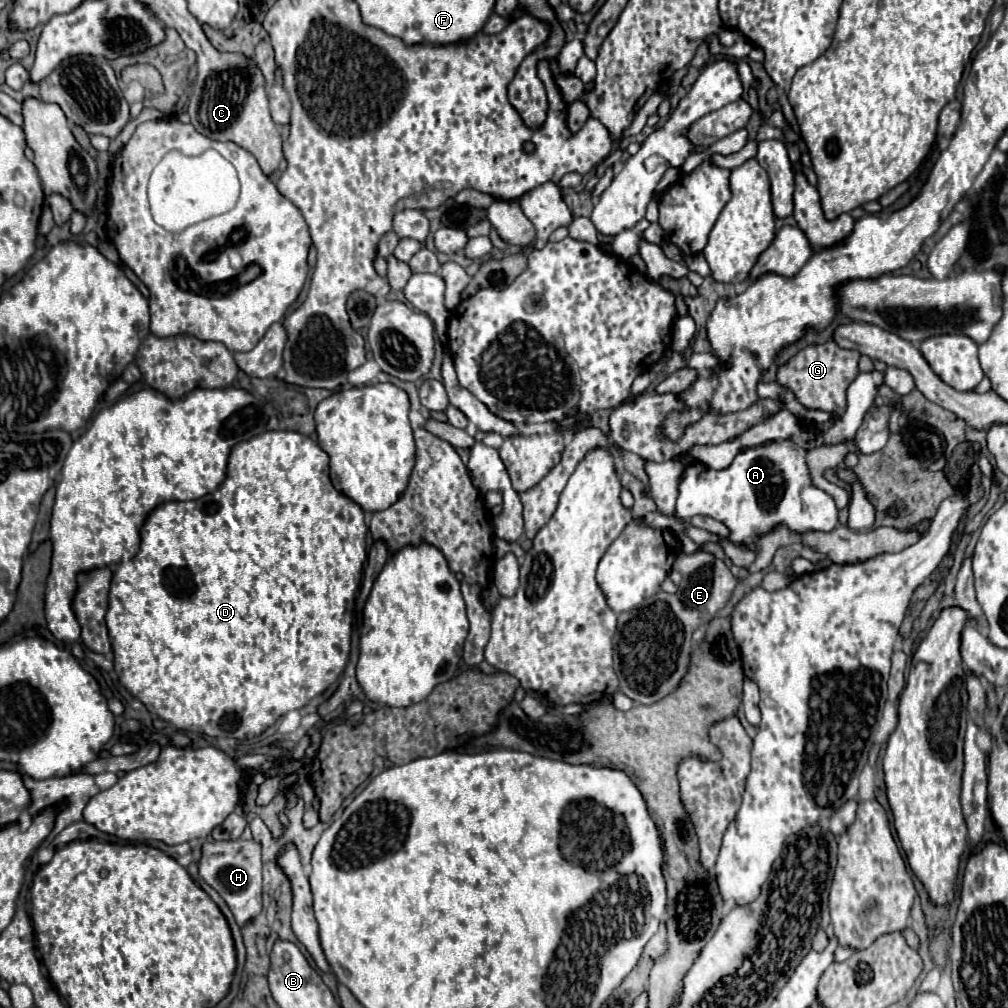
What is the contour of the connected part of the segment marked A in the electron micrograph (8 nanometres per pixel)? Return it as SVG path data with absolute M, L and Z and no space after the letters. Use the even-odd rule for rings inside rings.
M772 441L738 453L732 465L722 471L694 463L682 475L674 517L708 515L718 519L732 531L728 539L736 545L748 539L756 541L778 525L788 525L798 533L830 531L838 525L836 503L826 491L812 487L804 455L806 451L794 441Z

